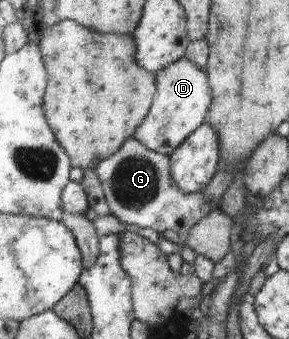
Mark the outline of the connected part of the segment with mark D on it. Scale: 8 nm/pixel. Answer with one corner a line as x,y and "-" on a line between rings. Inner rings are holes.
185,57
168,65
168,68
155,72
156,93
148,115
136,129
134,137
143,142
148,149
164,155
172,155
176,148
182,147
195,129
205,122
208,108
213,100
207,72
195,62

